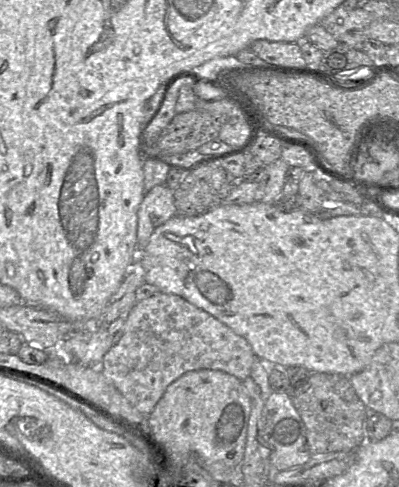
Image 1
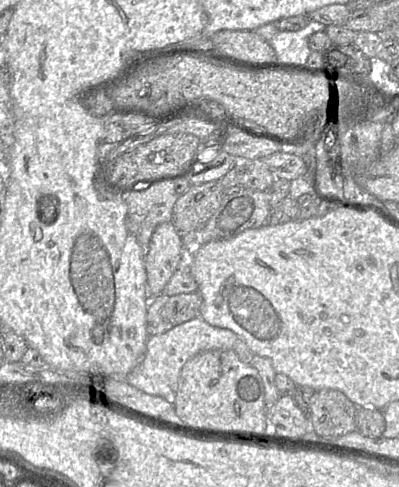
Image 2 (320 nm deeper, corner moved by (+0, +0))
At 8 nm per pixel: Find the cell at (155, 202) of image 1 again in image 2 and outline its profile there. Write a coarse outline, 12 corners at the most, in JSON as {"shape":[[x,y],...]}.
{"shape":[[172,221],[155,228],[144,262],[148,292],[159,296],[186,265]]}

